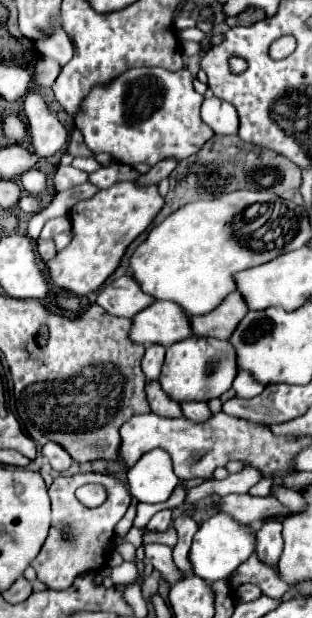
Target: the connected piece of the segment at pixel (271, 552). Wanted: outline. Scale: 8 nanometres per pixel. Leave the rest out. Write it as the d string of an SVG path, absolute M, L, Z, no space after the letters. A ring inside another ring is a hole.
M270 519L266 523L262 523L262 527L258 529L258 547L256 547L256 555L258 559L276 569L278 559L282 555L282 523L278 519Z

